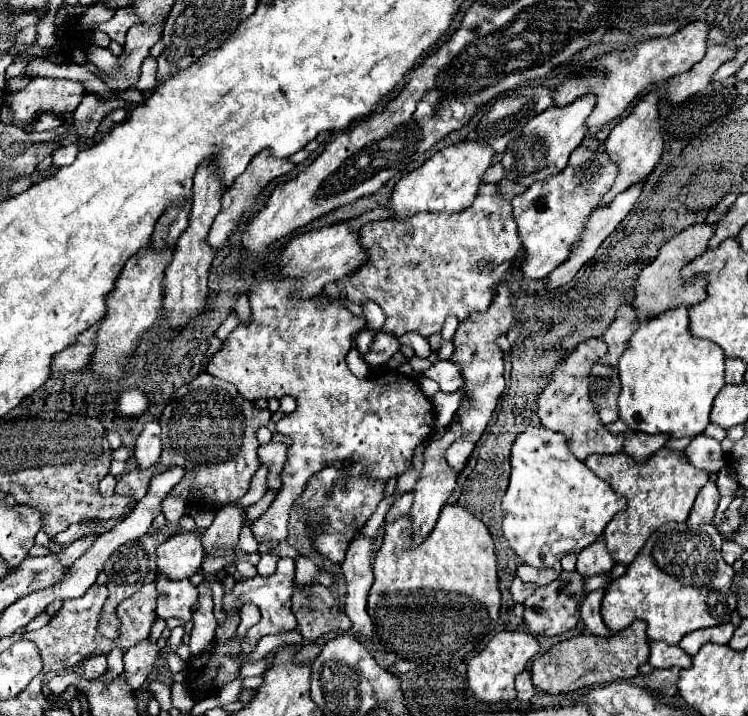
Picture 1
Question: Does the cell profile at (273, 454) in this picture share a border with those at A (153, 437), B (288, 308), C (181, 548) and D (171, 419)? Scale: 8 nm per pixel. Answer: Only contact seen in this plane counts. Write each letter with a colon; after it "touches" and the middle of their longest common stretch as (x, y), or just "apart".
A: apart
B: touches (282, 469)
C: apart
D: touches (258, 455)

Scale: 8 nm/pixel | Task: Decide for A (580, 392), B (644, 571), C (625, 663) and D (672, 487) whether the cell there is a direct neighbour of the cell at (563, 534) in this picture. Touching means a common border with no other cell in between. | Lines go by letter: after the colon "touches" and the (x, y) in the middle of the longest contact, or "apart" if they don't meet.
A: touches (565, 439)
B: apart
C: apart
D: touches (612, 490)

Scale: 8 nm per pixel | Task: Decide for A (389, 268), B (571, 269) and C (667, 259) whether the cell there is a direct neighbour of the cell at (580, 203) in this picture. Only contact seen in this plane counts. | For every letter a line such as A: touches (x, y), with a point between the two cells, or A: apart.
A: touches (517, 231)
B: touches (573, 243)
C: apart

